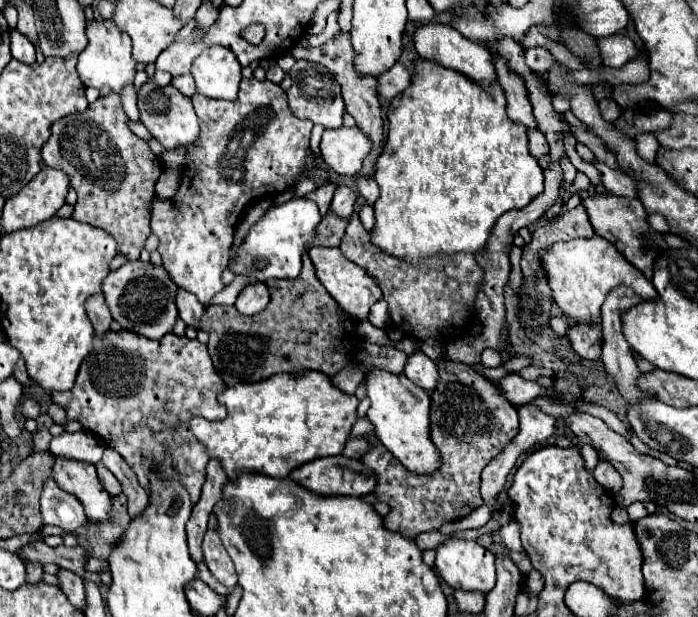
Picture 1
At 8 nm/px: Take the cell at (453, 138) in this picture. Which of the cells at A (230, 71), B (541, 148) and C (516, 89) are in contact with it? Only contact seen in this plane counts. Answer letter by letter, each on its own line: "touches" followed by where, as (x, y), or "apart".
A: apart
B: touches (529, 148)
C: touches (506, 109)

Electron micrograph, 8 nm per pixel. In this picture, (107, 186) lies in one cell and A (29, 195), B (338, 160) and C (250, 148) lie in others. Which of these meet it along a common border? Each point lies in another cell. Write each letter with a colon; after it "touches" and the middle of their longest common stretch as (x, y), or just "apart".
A: touches (61, 169)
B: apart
C: touches (150, 214)

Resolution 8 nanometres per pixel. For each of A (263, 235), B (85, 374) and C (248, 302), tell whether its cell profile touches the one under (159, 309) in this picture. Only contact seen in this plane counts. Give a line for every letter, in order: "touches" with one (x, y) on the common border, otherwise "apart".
A: apart
B: touches (146, 336)
C: apart

